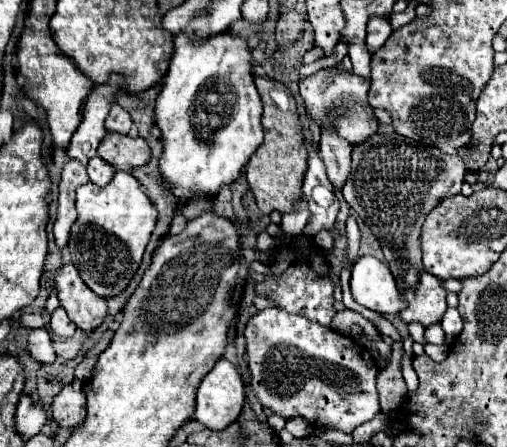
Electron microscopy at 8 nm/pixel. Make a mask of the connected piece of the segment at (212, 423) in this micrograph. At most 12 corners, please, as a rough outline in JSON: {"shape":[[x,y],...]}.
{"shape":[[220,356],[196,392],[194,418],[230,426],[244,404],[244,382]]}

